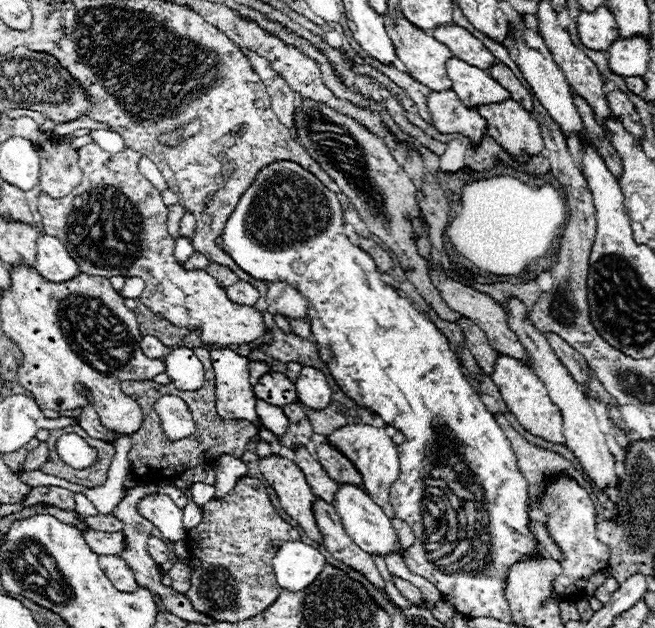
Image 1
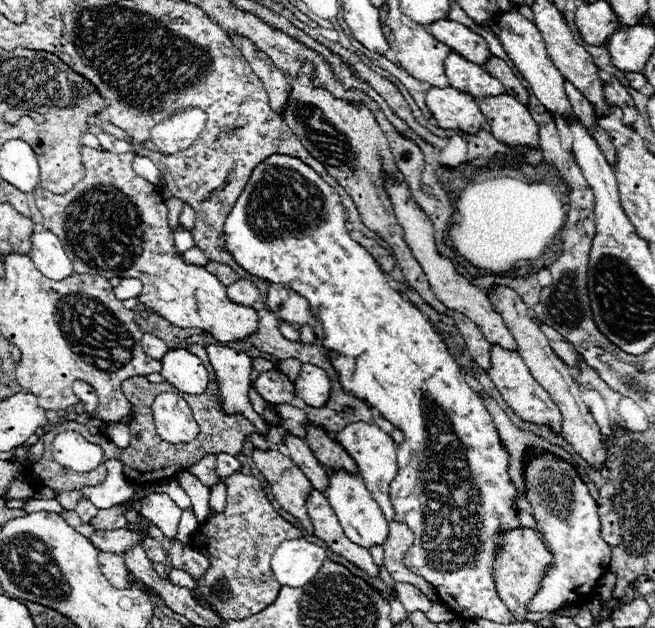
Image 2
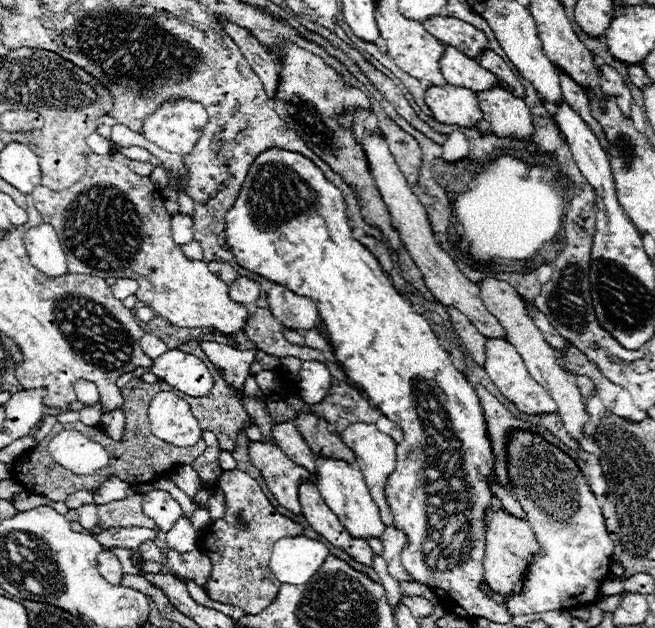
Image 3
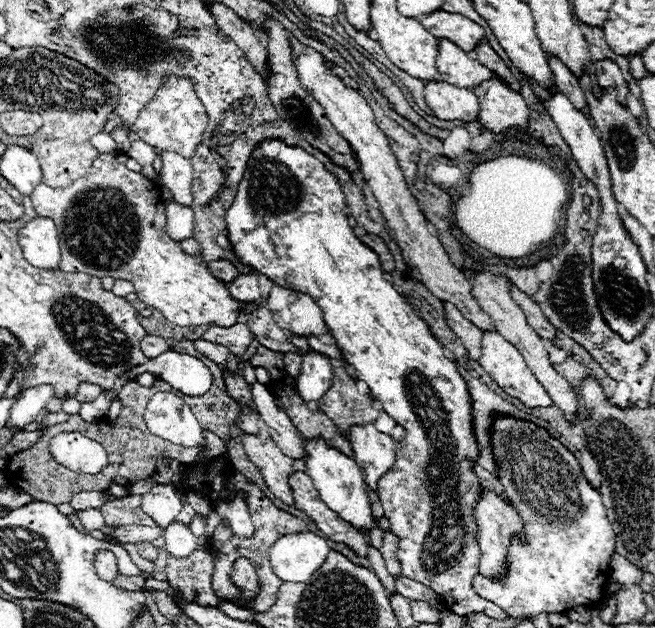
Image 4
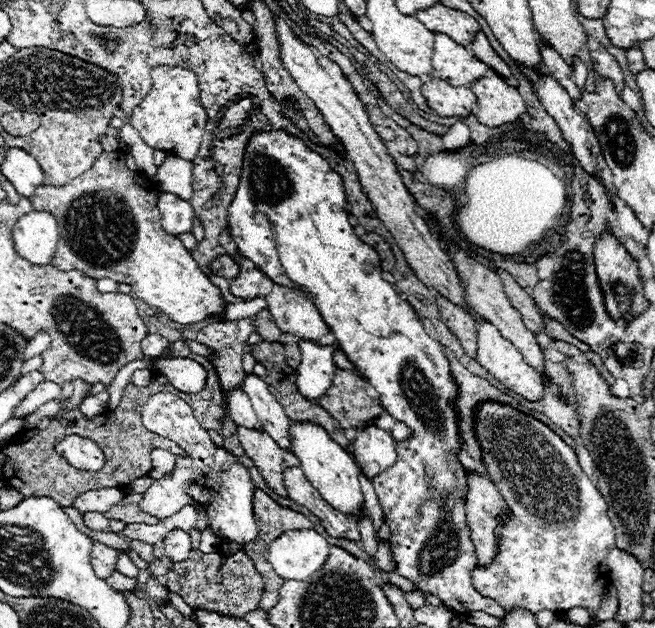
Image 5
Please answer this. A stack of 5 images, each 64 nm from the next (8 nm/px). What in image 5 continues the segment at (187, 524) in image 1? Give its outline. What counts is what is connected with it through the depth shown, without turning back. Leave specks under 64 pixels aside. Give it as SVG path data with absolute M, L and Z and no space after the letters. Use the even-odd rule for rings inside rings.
M174 530L170 532L170 536L166 536L166 556L172 562L182 562L190 556L190 536L188 532L182 530Z

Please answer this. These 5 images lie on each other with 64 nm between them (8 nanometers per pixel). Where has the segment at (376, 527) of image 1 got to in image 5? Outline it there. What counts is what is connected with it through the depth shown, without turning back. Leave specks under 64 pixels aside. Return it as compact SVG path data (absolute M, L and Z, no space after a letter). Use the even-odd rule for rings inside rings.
M292 422L290 428L288 428L288 434L290 434L294 456L300 460L300 468L302 468L304 476L310 480L310 484L320 492L320 496L332 508L338 508L338 512L352 512L356 516L362 510L362 506L364 506L364 498L362 498L360 482L358 482L360 466L318 424Z

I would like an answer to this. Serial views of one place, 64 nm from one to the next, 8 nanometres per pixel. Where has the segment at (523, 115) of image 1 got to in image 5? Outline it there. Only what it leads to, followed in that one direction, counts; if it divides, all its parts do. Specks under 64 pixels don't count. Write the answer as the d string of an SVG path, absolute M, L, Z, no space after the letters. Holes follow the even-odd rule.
M494 72L474 80L470 90L476 94L478 102L474 114L484 126L494 128L504 122L514 122L520 114L526 112L526 102L522 100L520 92Z

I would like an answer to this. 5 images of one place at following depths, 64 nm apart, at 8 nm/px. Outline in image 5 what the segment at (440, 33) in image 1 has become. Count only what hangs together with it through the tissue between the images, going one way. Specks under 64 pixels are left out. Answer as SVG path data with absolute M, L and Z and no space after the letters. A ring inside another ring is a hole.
M440 2L430 8L414 12L414 16L418 16L418 20L422 20L422 24L426 24L426 28L430 28L432 32L446 32L448 36L454 36L458 44L466 44L466 46L474 38L474 32L480 30L478 22L472 16L460 10L446 8Z

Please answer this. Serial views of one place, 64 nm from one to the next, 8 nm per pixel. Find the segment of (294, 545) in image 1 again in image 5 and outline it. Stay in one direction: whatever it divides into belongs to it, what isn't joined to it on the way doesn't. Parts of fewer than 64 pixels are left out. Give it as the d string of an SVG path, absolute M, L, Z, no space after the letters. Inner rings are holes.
M316 530L282 532L268 550L268 562L284 580L308 580L328 558L330 544Z

